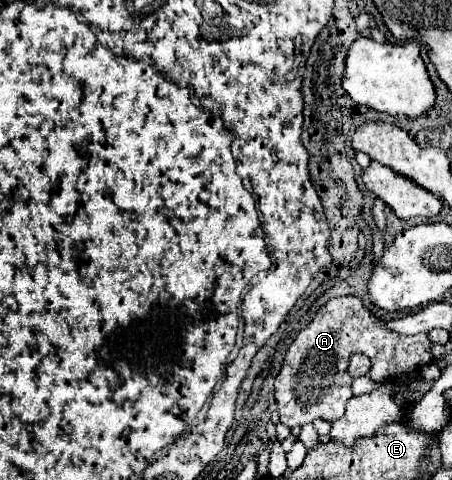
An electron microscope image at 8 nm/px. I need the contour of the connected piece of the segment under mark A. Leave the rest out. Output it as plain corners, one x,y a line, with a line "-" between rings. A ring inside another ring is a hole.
337,297
317,311
315,319
297,335
291,343
283,369
275,379
275,401
279,407
281,423
287,427
313,423
315,419
337,421
345,413
345,403
351,395
351,377
345,373
349,357
353,353
365,353
373,361
367,377
373,381
395,379
399,373
419,371
425,363
433,359
431,341
427,333
399,335
381,329
381,323
371,315
367,307
361,305
359,297

